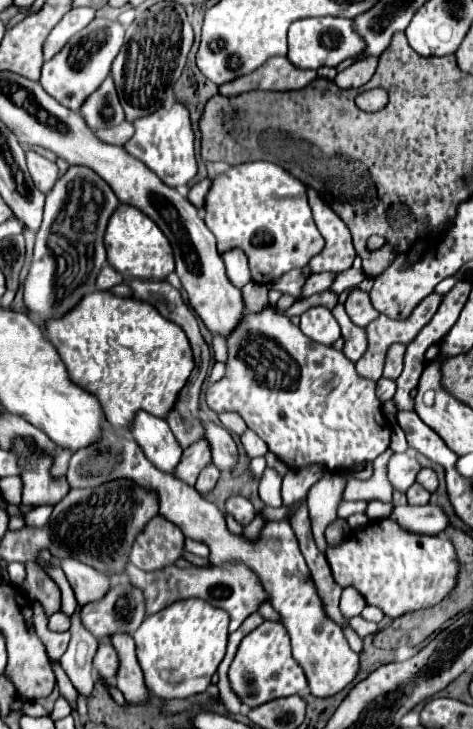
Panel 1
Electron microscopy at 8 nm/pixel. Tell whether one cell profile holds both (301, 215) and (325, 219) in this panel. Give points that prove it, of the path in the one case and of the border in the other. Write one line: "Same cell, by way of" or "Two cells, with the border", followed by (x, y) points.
Two cells, with the border (307, 188), (308, 201), (315, 224), (325, 241), (322, 252), (318, 253), (308, 263), (308, 266)

